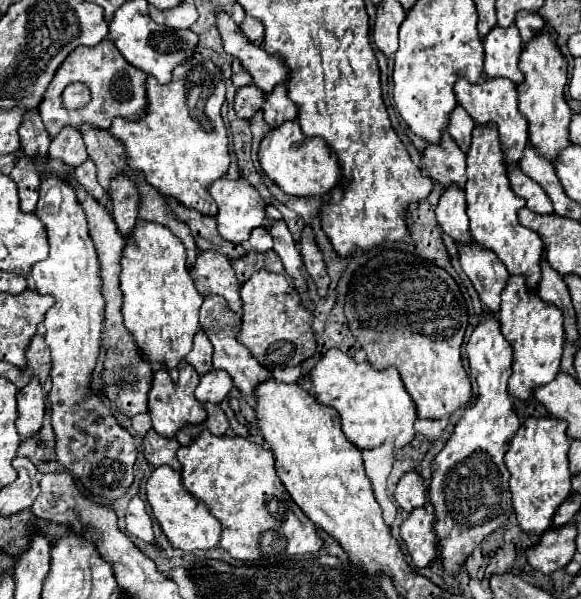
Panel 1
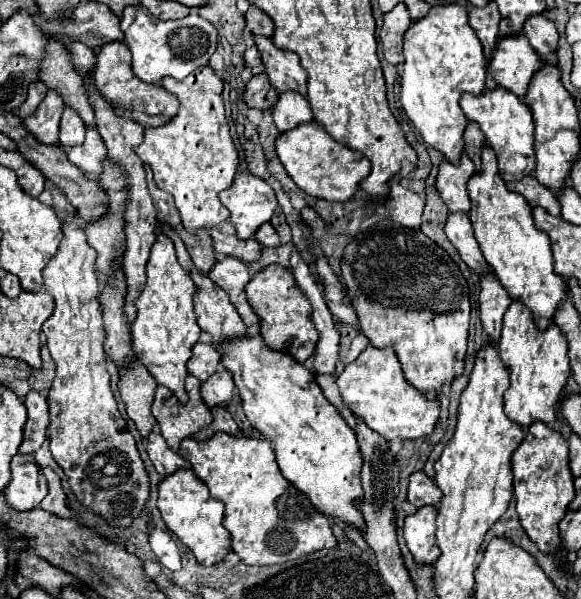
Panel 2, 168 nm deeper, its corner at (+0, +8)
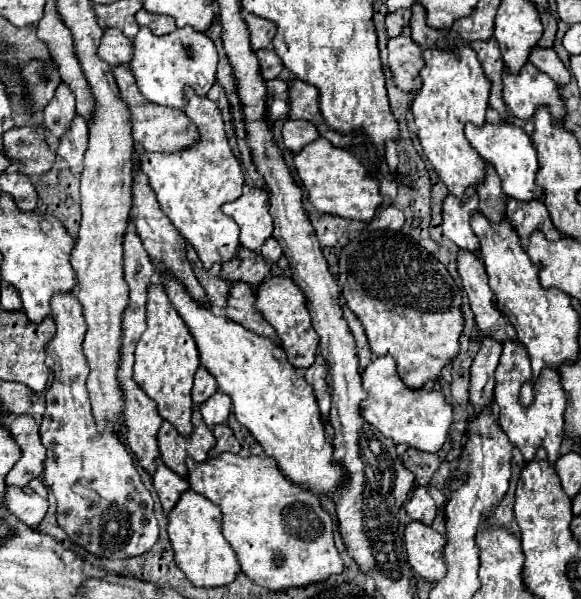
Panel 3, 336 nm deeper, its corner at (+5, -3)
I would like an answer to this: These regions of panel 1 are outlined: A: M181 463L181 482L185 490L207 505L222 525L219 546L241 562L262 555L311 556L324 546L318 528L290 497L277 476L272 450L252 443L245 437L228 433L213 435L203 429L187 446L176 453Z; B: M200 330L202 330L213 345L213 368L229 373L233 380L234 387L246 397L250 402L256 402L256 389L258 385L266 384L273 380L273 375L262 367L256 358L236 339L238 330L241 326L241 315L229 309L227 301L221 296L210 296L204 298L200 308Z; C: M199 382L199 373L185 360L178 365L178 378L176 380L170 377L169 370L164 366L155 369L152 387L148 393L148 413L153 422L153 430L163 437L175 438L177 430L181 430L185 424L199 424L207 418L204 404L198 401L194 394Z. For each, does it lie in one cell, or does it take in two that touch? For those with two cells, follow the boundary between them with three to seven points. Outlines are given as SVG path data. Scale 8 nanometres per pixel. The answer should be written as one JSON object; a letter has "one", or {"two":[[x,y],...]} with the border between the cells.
{"A":"one","B":"one","C":"one"}

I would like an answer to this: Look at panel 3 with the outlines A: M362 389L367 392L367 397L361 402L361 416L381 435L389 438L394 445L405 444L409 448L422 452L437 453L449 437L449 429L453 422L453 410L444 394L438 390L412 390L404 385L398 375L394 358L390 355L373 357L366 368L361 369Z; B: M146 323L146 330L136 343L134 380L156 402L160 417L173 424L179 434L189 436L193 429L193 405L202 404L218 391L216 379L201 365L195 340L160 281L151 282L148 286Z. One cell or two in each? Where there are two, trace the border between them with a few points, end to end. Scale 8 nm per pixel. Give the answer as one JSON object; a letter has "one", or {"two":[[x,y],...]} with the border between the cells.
{"A":"one","B":{"two":[[201,365],[192,376],[190,396],[193,404]]}}

